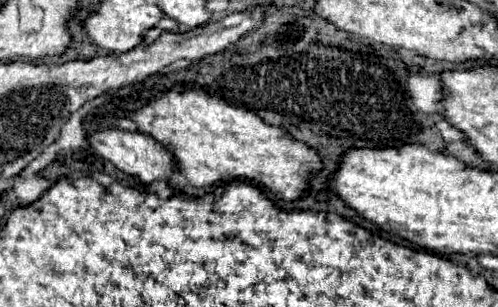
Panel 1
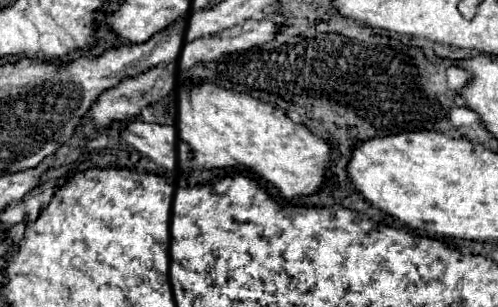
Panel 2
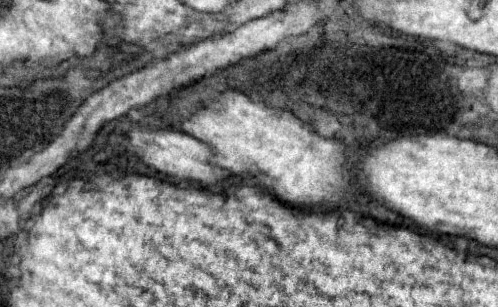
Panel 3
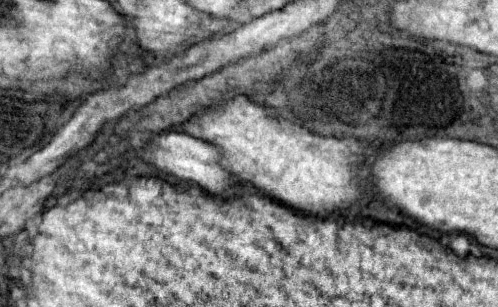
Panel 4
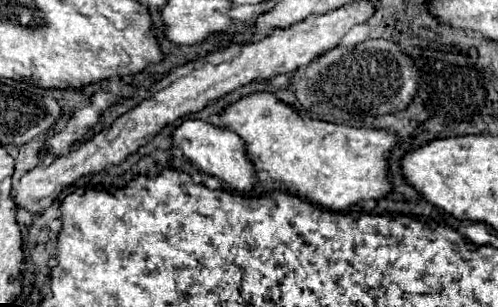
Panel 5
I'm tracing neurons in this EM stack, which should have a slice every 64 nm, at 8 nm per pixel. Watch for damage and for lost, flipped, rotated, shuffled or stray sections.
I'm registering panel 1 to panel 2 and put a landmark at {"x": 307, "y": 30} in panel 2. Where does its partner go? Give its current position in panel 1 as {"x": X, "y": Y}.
{"x": 308, "y": 42}

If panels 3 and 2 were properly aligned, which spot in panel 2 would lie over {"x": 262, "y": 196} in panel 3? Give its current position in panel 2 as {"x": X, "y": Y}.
{"x": 255, "y": 196}

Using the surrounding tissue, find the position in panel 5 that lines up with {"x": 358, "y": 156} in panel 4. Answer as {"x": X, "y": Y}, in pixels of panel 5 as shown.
{"x": 376, "y": 147}

